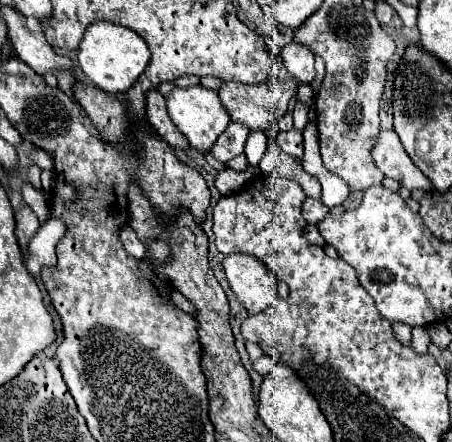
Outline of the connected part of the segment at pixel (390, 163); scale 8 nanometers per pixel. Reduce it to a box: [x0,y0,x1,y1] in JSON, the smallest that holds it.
[371,128,431,190]

